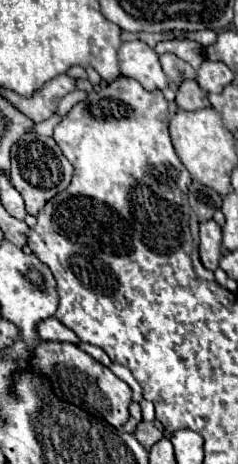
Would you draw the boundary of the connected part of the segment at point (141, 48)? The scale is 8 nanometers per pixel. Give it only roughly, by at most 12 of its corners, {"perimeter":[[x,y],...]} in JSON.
{"perimeter":[[121,43],[119,67],[147,91],[167,87],[157,53]]}

